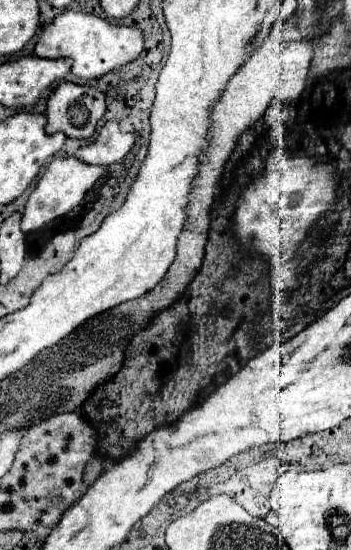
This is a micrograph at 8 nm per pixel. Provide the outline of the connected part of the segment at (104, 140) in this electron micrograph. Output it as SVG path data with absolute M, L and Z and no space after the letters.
M106 122L98 134L98 140L80 148L74 154L74 158L82 160L84 164L110 166L122 162L132 146L134 146L132 132L122 132L118 122Z

